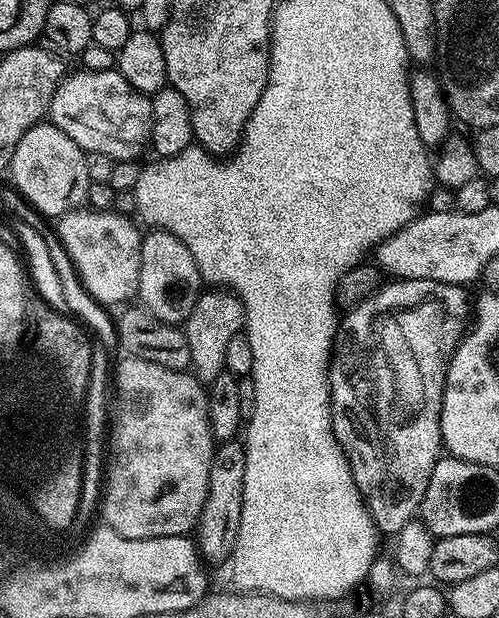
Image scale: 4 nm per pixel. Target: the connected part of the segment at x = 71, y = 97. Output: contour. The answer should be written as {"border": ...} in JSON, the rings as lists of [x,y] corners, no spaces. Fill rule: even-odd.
{"border":[[[116,68],[70,72],[57,88],[49,105],[48,120],[59,127],[86,153],[99,152],[111,160],[134,161],[149,145],[151,100],[135,91]]]}

